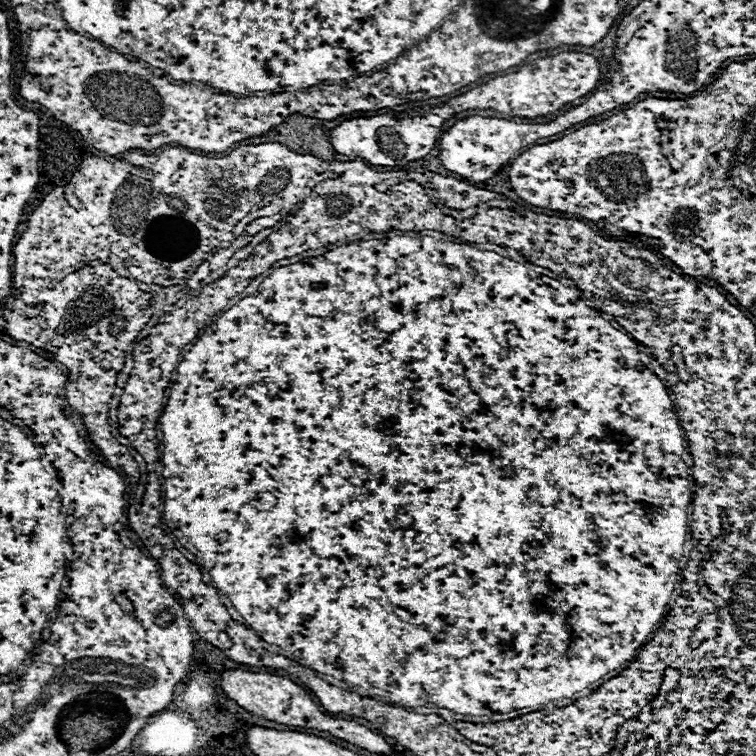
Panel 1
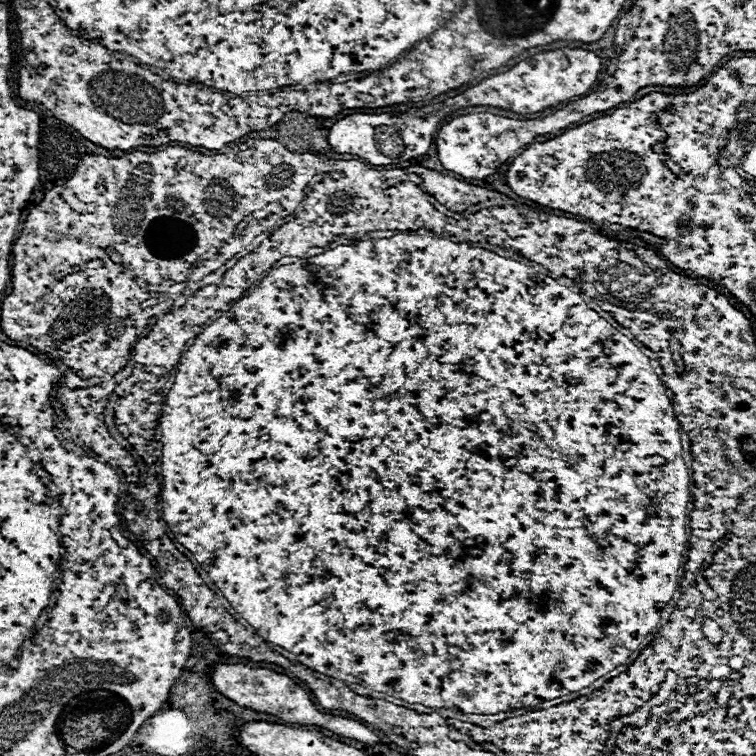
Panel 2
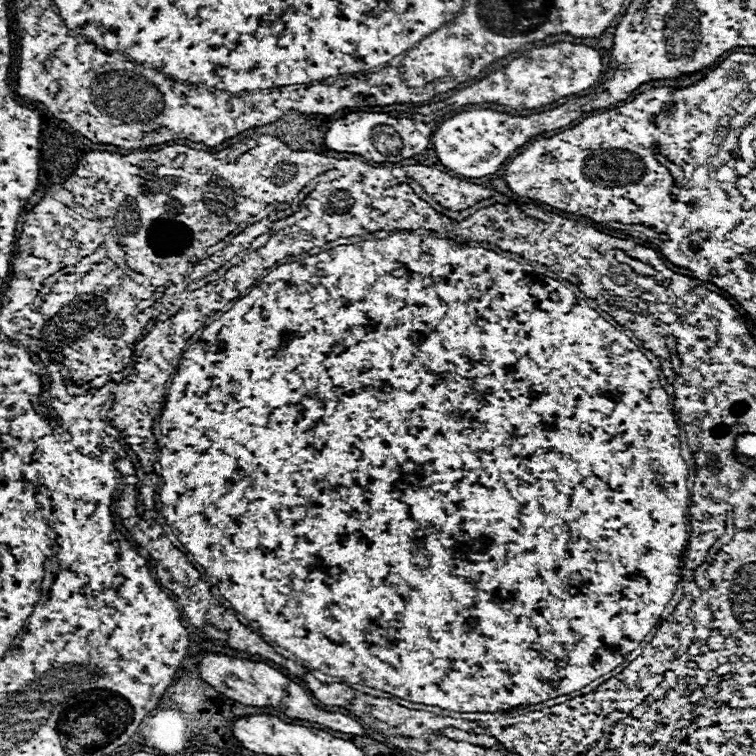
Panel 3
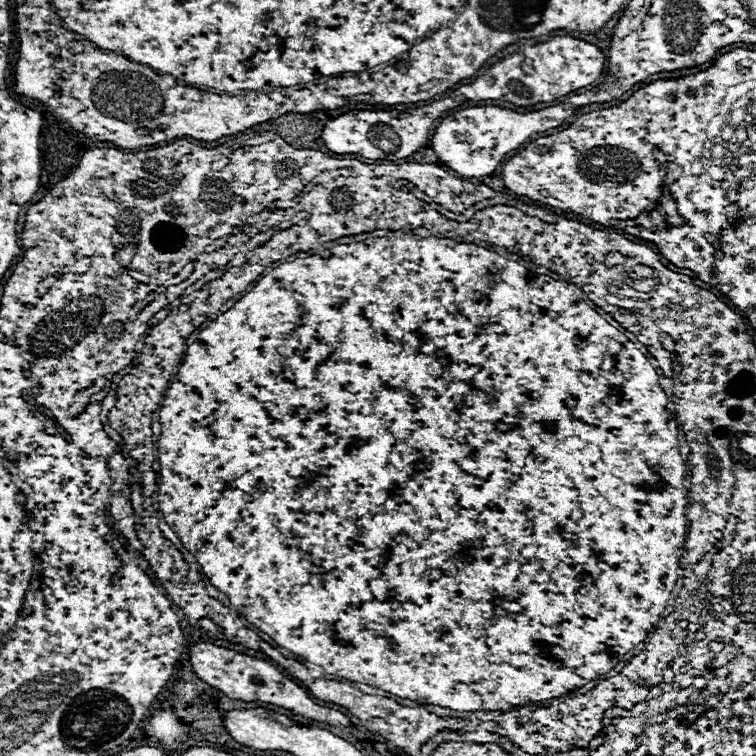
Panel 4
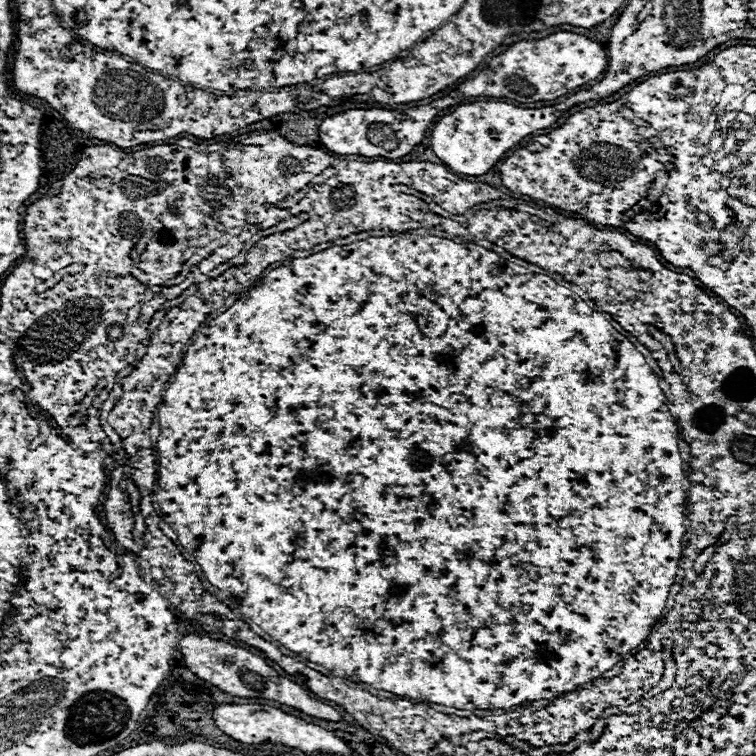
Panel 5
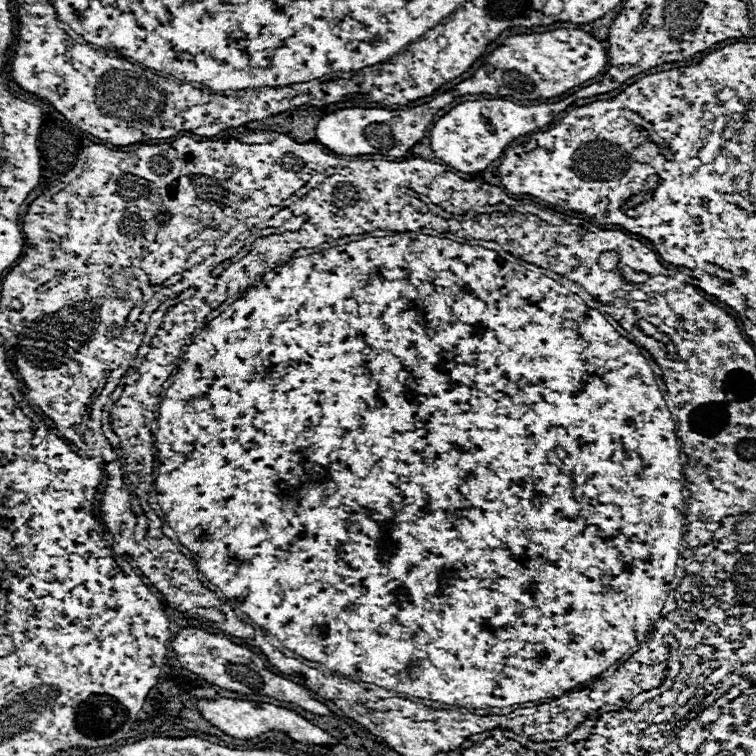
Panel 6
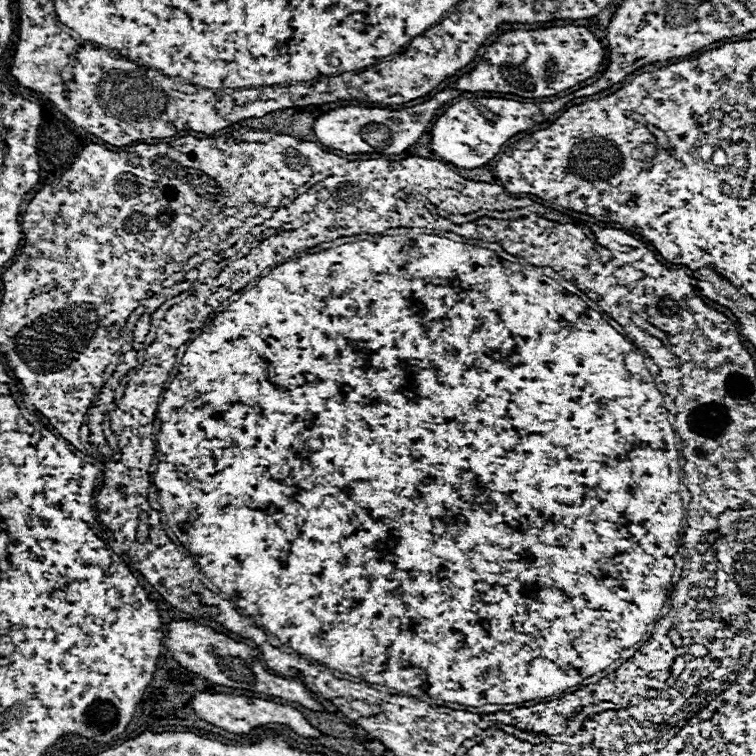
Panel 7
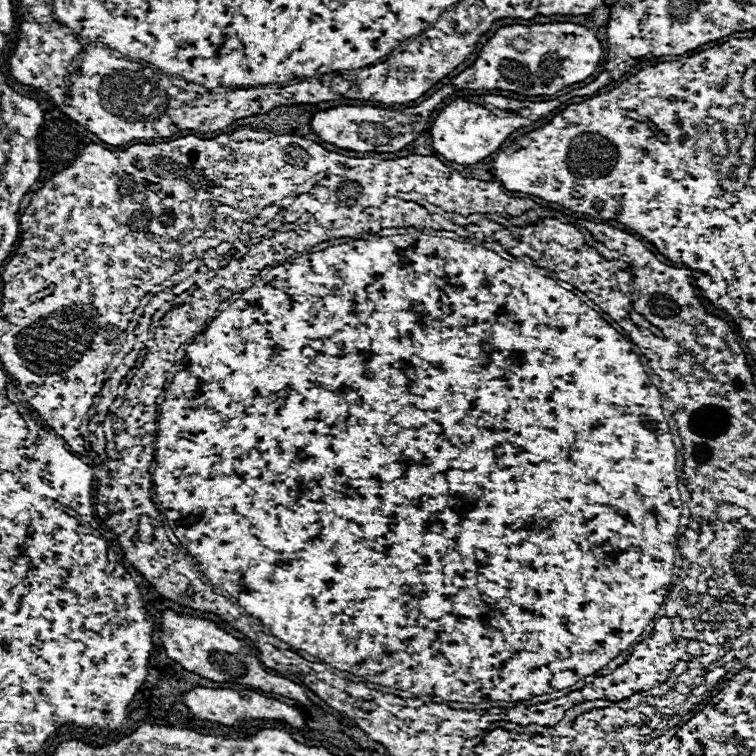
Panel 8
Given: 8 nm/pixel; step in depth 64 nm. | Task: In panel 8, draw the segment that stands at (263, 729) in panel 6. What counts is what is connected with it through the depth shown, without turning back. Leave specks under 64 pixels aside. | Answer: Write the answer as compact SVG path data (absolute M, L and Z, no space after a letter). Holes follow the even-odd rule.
M194 688L194 690L184 694L184 702L190 708L190 712L196 714L198 718L212 720L212 722L218 722L218 724L224 724L224 726L242 726L248 720L262 720L262 718L270 720L272 718L272 720L286 720L294 728L306 728L306 722L296 708L292 708L284 702L278 702L274 698L264 698L264 696L260 696L252 690L234 692L234 690L224 690L224 688L218 688L218 690Z

